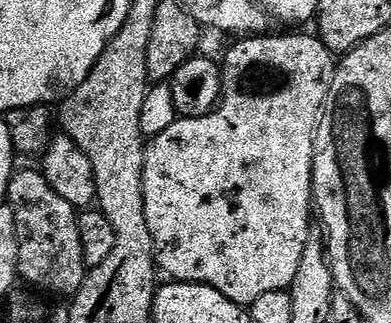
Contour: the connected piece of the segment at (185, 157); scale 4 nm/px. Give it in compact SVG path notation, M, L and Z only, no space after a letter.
M262 33L262 34L260 34L260 35L258 35L258 36L256 36L256 37L241 37L241 38L238 38L238 39L237 39L237 40L236 40L236 42L234 42L234 43L237 43L237 44L235 44L235 45L234 45L234 47L233 47L233 48L231 48L231 49L230 49L230 51L229 51L229 52L227 52L227 53L226 53L226 55L225 55L225 63L224 63L224 62L222 62L222 63L221 63L221 64L220 64L220 68L221 68L221 93L222 93L222 96L221 96L221 102L220 102L220 103L218 103L218 104L217 104L217 106L216 106L216 107L214 107L214 108L213 108L213 110L212 110L212 111L210 111L210 112L209 112L209 114L208 114L208 115L204 115L204 116L203 116L203 117L199 117L199 118L198 118L198 119L182 119L182 118L178 118L178 119L177 119L177 121L176 121L176 122L175 122L175 123L173 123L173 124L172 124L172 125L171 125L171 126L170 126L170 127L169 127L169 128L167 128L167 129L164 129L164 130L163 130L163 133L159 133L159 134L158 134L158 135L157 135L157 136L155 136L155 137L153 137L153 138L150 138L150 139L149 139L149 140L148 140L148 142L146 142L146 145L145 145L145 160L144 160L144 161L143 161L143 205L144 205L144 206L145 206L145 212L146 212L146 213L147 213L147 229L151 229L151 241L152 241L152 242L153 242L153 258L154 258L154 260L155 260L155 262L156 262L156 264L157 264L157 266L158 266L158 268L160 268L160 270L161 270L161 271L162 271L162 272L164 272L164 274L165 274L165 271L166 271L166 273L167 273L167 274L169 274L169 276L168 276L168 278L169 278L169 279L170 279L170 280L173 280L173 281L176 281L176 282L178 282L178 283L206 283L206 285L207 285L207 286L208 286L208 287L213 287L213 288L215 288L215 289L216 289L216 291L218 291L218 292L219 292L219 293L223 293L223 297L227 297L227 298L228 298L228 299L230 299L230 300L231 300L231 302L232 302L232 303L236 303L236 304L238 304L238 305L248 305L248 304L251 304L251 303L254 303L254 302L255 302L255 300L256 300L256 299L258 299L258 298L259 298L259 297L260 297L260 295L261 295L261 294L263 294L263 293L275 293L275 292L276 292L276 291L284 291L284 290L286 290L286 289L289 289L289 288L292 288L292 286L293 286L293 282L294 282L294 281L295 281L295 273L299 273L299 261L303 261L303 249L304 249L304 248L305 248L305 246L306 246L306 245L307 245L307 241L308 241L308 240L309 240L309 232L310 232L310 230L311 230L311 224L309 224L309 211L310 211L310 215L311 215L311 208L312 208L312 207L313 207L313 206L314 206L314 202L313 202L313 142L314 142L314 141L315 141L315 137L316 137L316 136L317 136L317 124L318 124L318 122L319 122L319 120L320 120L320 117L321 117L321 113L322 113L322 111L324 111L324 109L325 109L325 95L326 95L326 93L327 93L327 92L329 92L329 86L330 86L330 85L331 85L331 81L332 81L332 80L333 80L333 72L334 72L334 70L335 70L335 55L334 55L334 52L331 52L331 51L328 51L328 49L326 49L326 48L325 48L325 47L324 47L324 45L323 45L323 44L321 44L321 41L320 41L320 39L318 39L318 38L317 38L317 36L316 36L316 34L313 34L313 33L309 33L309 35L273 35L273 34L274 34L274 33Z

